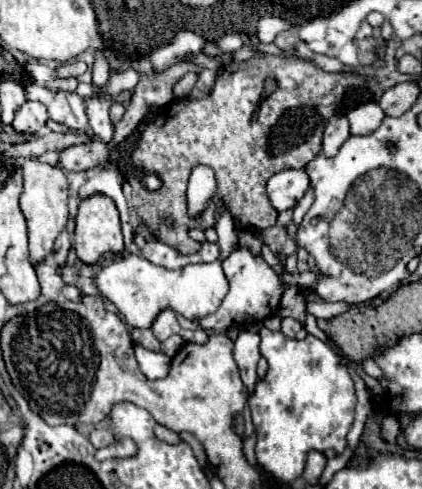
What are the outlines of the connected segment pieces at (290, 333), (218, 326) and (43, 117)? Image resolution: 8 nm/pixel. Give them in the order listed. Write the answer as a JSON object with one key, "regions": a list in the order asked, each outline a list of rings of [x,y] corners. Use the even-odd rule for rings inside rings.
{"regions":[[[[283,318],[281,332],[283,332],[287,338],[295,338],[295,334],[297,334],[301,328],[303,328],[303,326],[301,326],[295,318]]],[[[235,246],[231,254],[225,258],[225,276],[229,278],[229,292],[219,306],[217,312],[197,318],[195,322],[203,330],[215,330],[223,332],[231,328],[233,324],[253,324],[261,322],[273,314],[273,310],[279,308],[279,302],[283,298],[283,292],[287,286],[297,286],[303,292],[313,290],[317,286],[317,280],[321,280],[321,272],[317,270],[307,270],[307,272],[287,272],[285,270],[285,258],[277,254],[277,260],[283,264],[283,272],[277,274],[265,260],[263,256],[255,256],[249,248],[245,246]]],[[[27,100],[21,110],[15,114],[13,120],[13,128],[17,132],[25,132],[25,134],[35,134],[39,132],[45,122],[47,122],[47,112],[45,112],[45,104],[37,102],[37,100]]]]}

